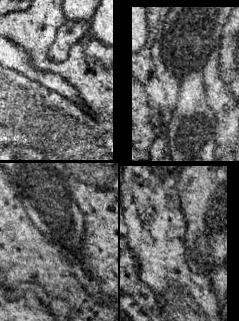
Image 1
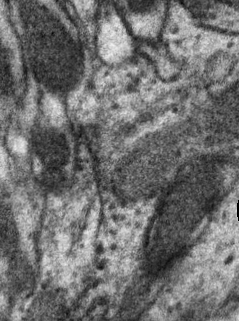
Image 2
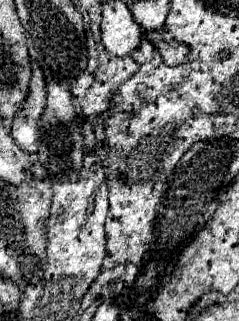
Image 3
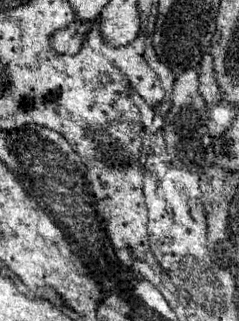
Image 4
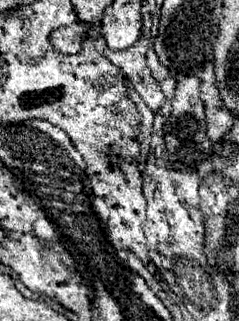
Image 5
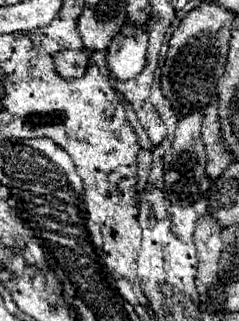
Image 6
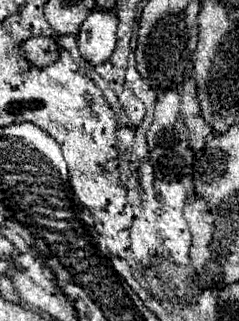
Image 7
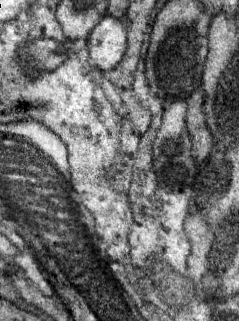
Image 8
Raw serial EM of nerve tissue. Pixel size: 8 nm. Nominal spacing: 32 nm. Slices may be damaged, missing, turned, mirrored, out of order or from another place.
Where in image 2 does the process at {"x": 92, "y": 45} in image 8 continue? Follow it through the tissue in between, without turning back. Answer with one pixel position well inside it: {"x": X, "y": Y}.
{"x": 115, "y": 45}

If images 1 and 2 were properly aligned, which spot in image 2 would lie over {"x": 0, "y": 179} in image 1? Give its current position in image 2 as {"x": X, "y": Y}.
{"x": 231, "y": 193}

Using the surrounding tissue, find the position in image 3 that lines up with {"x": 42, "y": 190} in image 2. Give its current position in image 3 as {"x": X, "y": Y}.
{"x": 48, "y": 178}

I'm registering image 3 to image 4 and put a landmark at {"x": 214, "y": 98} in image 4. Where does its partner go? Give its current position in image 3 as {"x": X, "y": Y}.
{"x": 32, "y": 117}

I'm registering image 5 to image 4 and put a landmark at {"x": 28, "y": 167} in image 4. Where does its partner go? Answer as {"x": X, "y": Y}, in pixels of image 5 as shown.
{"x": 28, "y": 165}

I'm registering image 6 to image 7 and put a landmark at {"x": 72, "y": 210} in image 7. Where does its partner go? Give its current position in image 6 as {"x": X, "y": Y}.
{"x": 81, "y": 226}

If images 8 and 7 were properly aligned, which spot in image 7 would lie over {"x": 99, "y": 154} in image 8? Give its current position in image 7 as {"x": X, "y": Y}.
{"x": 94, "y": 150}

